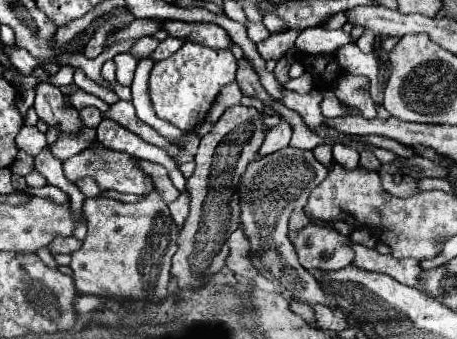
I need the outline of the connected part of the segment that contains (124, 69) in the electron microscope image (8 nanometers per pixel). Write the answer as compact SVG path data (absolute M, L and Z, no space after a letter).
M120 53L114 57L116 63L116 81L120 85L130 87L134 79L134 69L136 69L136 59L130 53Z

